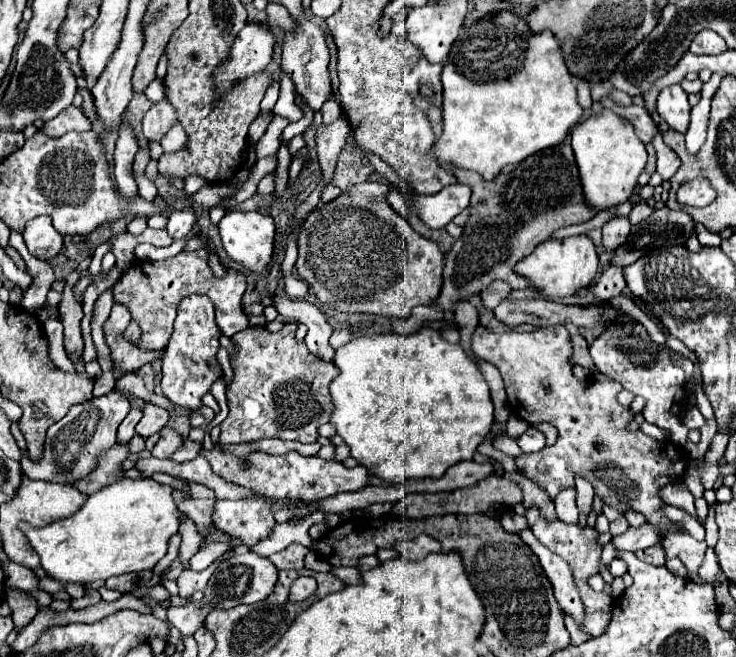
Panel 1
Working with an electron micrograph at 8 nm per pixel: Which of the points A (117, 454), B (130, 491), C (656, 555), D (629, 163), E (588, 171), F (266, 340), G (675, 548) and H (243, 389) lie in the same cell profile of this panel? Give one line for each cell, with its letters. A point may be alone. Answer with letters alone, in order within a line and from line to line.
A
B
C
D E
F H
G

